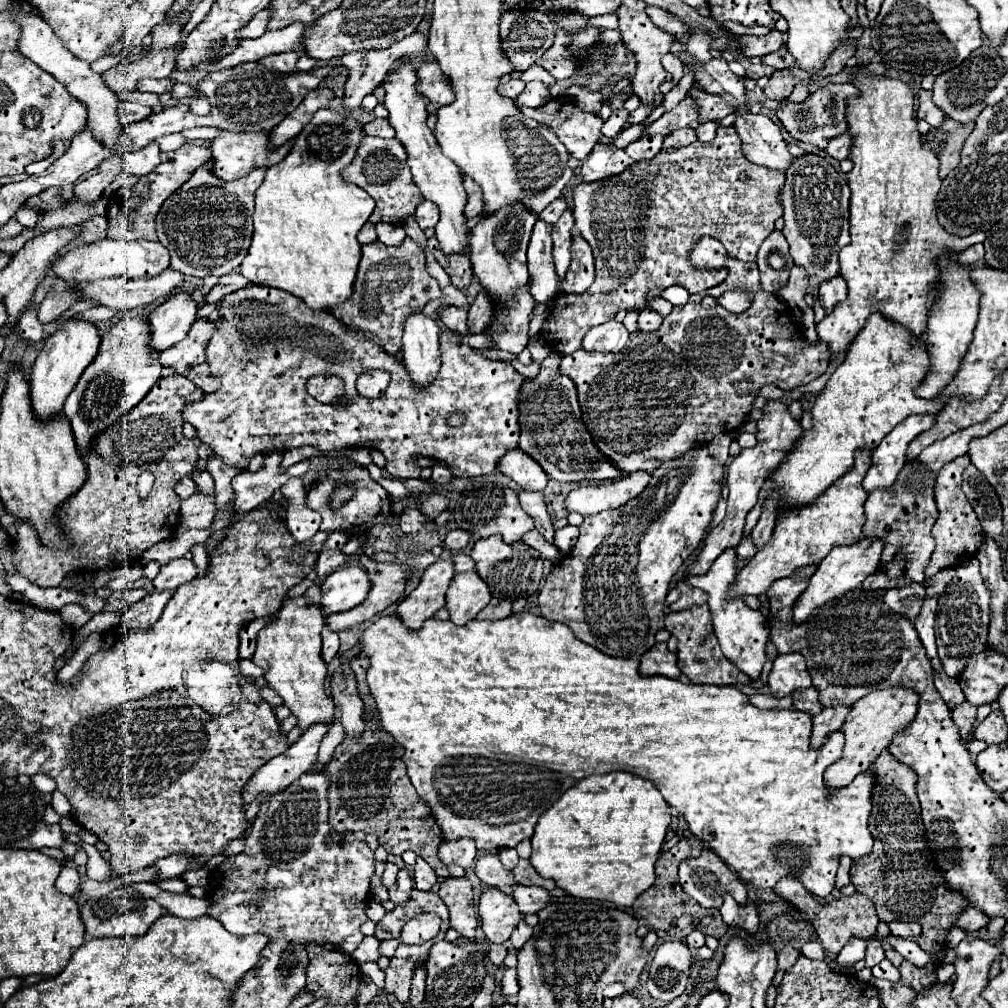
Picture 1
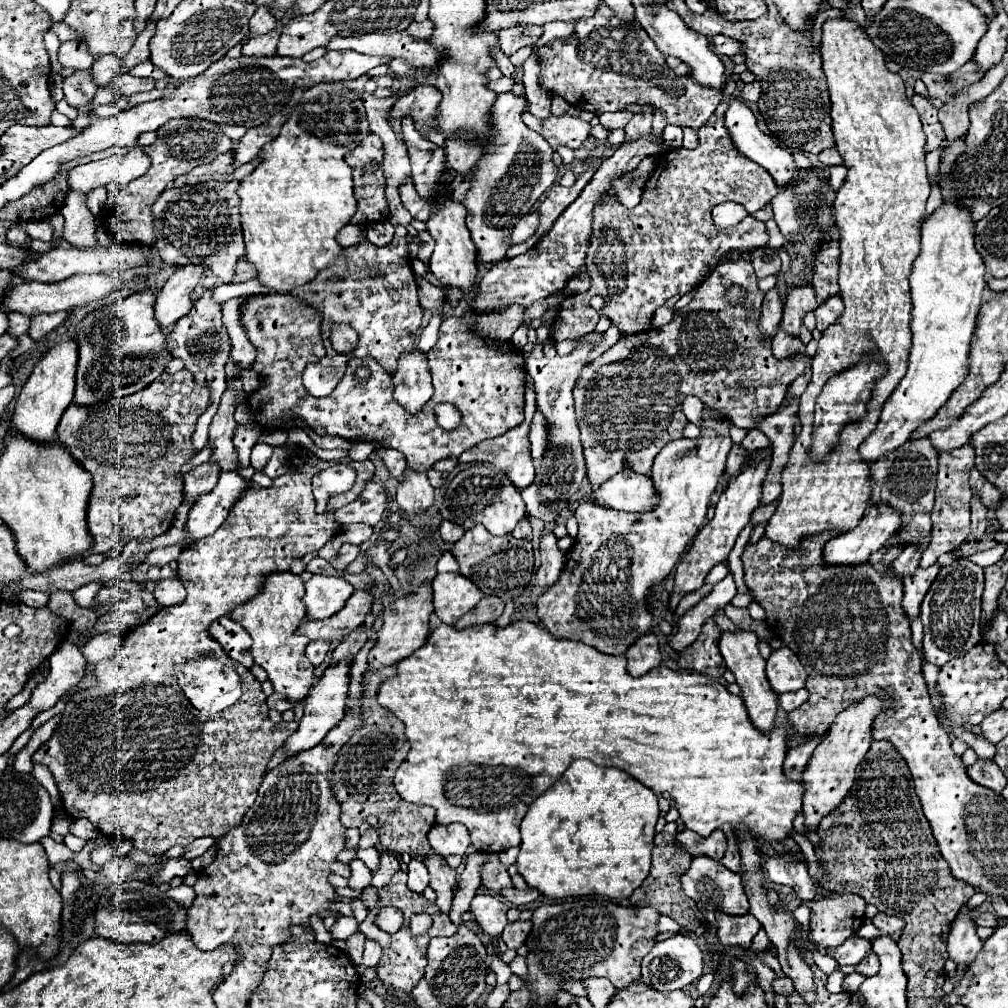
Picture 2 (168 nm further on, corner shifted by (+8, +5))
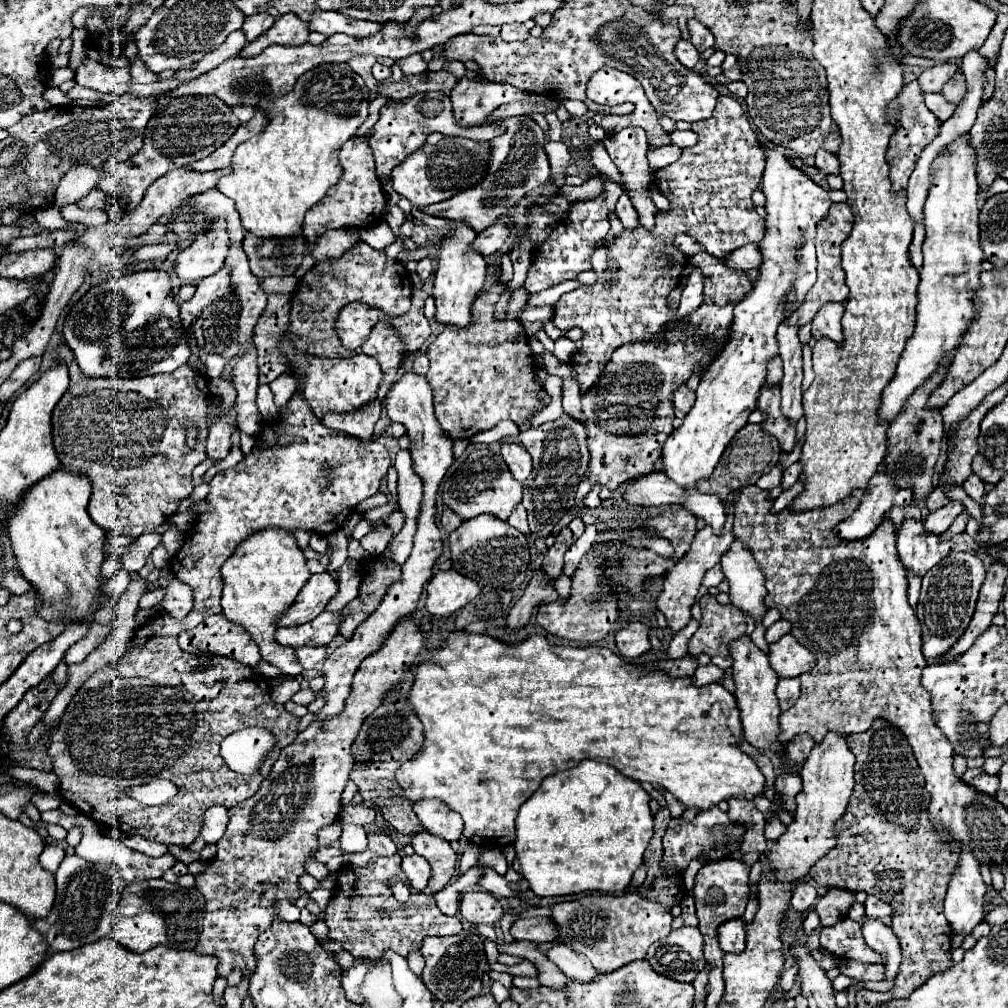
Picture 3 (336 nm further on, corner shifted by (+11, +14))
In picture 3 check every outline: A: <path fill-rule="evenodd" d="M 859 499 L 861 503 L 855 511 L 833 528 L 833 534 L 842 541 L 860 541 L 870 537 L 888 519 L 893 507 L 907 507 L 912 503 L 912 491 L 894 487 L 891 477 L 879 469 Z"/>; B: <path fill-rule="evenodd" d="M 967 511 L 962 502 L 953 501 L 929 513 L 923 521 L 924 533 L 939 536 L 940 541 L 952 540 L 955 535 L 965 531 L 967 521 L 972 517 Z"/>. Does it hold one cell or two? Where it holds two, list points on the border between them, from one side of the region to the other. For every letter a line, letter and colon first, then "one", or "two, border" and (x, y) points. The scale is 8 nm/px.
A: one
B: two, border (965, 509), (950, 523), (945, 531), (938, 535)

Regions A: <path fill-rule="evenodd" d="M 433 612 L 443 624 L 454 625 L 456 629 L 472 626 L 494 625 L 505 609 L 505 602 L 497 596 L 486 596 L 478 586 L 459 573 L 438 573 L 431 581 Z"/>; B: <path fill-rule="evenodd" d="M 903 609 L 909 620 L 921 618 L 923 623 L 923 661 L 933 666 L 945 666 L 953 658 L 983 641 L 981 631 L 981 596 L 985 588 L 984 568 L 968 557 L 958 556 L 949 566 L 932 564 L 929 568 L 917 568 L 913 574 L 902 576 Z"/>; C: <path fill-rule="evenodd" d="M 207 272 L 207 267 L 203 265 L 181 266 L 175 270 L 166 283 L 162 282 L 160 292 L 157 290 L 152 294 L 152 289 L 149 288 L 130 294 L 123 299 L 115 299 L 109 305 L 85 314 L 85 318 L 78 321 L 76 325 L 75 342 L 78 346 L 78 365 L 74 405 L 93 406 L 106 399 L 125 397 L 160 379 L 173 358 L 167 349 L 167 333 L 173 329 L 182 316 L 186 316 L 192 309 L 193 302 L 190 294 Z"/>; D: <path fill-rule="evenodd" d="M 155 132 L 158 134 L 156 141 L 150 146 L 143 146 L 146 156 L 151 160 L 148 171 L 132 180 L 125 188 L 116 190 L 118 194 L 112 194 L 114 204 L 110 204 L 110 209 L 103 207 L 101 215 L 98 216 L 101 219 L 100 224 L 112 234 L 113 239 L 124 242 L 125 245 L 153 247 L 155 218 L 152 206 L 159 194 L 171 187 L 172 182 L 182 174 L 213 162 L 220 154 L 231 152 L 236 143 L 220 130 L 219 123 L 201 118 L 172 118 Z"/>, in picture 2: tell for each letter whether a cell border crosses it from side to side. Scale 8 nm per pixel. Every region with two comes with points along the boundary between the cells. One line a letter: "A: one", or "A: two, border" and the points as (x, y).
A: two, border (484, 595), (476, 605), (453, 624)
B: two, border (941, 567), (921, 599), (919, 616)
C: two, border (156, 292), (154, 298), (154, 319), (167, 332)
D: one

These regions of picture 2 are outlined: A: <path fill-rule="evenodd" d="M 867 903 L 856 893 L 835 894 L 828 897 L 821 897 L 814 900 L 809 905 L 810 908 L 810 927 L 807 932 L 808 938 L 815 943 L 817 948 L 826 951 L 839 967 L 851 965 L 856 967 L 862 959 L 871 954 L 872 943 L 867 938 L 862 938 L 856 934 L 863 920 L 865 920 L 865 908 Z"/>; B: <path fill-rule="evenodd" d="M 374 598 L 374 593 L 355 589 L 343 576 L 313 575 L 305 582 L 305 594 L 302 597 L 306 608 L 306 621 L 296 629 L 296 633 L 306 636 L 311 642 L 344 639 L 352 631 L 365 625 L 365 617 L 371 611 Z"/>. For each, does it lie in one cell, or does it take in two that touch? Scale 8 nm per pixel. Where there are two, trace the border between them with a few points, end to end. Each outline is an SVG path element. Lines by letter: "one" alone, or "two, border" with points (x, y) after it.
A: two, border (855, 934), (850, 935), (838, 945), (825, 950)
B: two, border (355, 589), (338, 611), (321, 619), (306, 620)

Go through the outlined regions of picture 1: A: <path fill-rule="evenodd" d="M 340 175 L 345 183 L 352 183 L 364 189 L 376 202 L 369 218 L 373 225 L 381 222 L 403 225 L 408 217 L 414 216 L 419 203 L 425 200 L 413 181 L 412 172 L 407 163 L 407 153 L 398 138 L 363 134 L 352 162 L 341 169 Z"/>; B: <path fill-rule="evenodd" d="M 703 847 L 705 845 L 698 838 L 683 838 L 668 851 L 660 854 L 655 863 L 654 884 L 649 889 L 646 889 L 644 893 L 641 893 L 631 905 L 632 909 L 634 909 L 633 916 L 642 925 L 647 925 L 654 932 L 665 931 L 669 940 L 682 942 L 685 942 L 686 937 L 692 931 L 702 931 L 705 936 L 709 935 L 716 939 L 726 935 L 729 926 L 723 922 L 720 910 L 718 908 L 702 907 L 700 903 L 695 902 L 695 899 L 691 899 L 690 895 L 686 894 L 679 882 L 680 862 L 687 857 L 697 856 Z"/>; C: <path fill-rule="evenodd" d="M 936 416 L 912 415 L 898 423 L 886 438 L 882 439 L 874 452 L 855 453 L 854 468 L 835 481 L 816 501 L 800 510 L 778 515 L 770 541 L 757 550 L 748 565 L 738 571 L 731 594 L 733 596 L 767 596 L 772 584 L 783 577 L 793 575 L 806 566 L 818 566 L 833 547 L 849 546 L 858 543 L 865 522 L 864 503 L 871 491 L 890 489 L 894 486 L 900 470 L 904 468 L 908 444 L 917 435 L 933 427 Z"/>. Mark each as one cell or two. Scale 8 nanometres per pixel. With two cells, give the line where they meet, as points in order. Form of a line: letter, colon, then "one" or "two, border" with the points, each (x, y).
A: one
B: one
C: two, border (871, 453), (869, 467), (860, 484), (867, 494)

